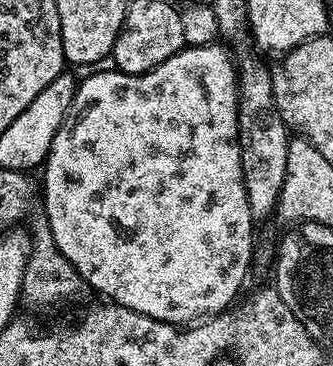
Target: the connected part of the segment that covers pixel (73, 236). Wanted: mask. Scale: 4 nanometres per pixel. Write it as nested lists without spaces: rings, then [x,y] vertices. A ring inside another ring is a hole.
[[[219,42],[204,44],[202,46],[184,46],[177,54],[173,54],[165,62],[161,62],[161,66],[157,66],[152,72],[142,72],[140,76],[134,76],[128,72],[116,70],[109,73],[95,74],[91,78],[78,81],[75,89],[75,97],[69,106],[69,114],[65,114],[65,118],[61,122],[61,126],[53,138],[53,146],[49,150],[49,154],[45,161],[45,167],[42,169],[42,172],[44,172],[43,184],[41,180],[41,204],[47,207],[47,209],[45,209],[45,215],[51,227],[51,233],[57,242],[57,246],[61,250],[61,254],[65,258],[69,258],[69,262],[79,271],[79,276],[83,280],[84,285],[86,285],[88,289],[96,288],[96,290],[103,295],[100,297],[106,298],[108,301],[125,306],[129,310],[137,310],[149,318],[157,318],[166,324],[183,326],[188,322],[194,321],[196,318],[210,318],[218,313],[228,311],[228,309],[236,303],[237,297],[240,295],[240,293],[238,294],[239,287],[242,286],[243,279],[247,276],[247,267],[251,264],[251,256],[253,260],[253,248],[251,252],[251,227],[253,227],[253,221],[251,219],[247,195],[245,194],[245,182],[243,181],[241,158],[239,157],[239,135],[237,134],[237,106],[239,105],[237,64],[233,56],[230,56],[222,46],[224,47],[224,45]]]

